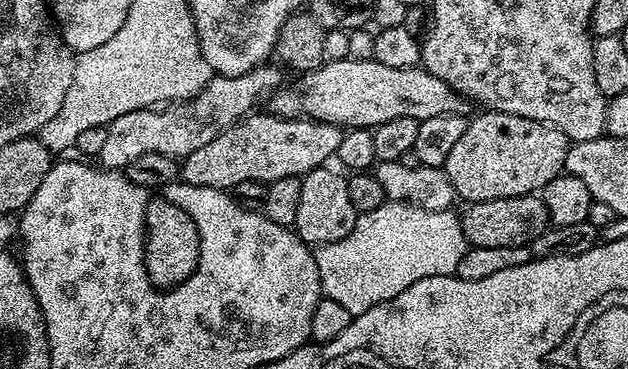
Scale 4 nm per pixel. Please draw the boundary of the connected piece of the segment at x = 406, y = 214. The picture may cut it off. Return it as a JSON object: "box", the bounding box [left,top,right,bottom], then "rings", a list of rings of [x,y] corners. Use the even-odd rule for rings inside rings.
{"box":[315,200,470,316],"rings":[[[386,200],[374,208],[374,212],[360,214],[350,236],[315,247],[320,292],[323,297],[344,305],[346,312],[355,316],[383,302],[392,302],[398,292],[406,292],[406,288],[410,288],[410,284],[418,284],[418,280],[426,280],[430,276],[455,275],[458,260],[462,260],[469,249],[470,245],[463,236],[461,215],[455,209],[427,210],[405,202]]]}

